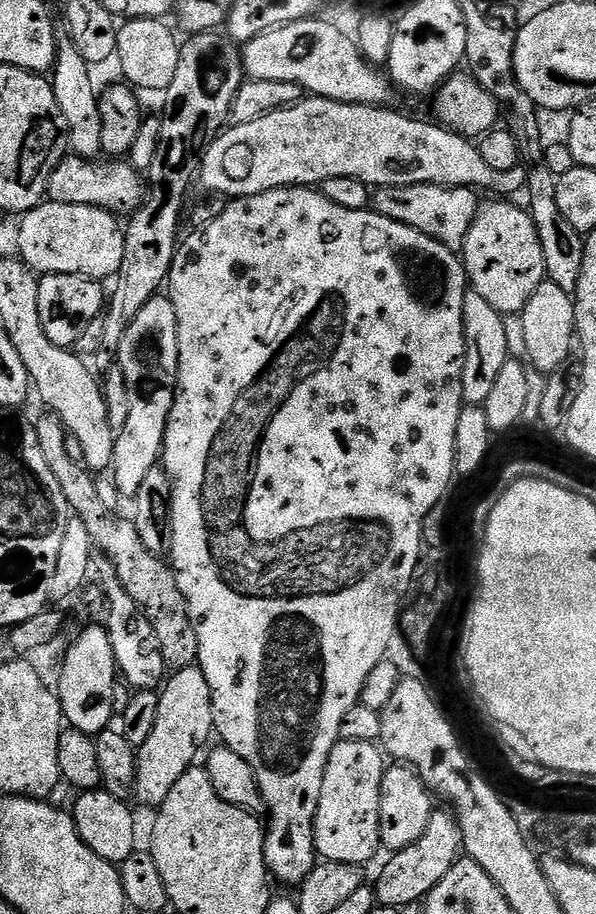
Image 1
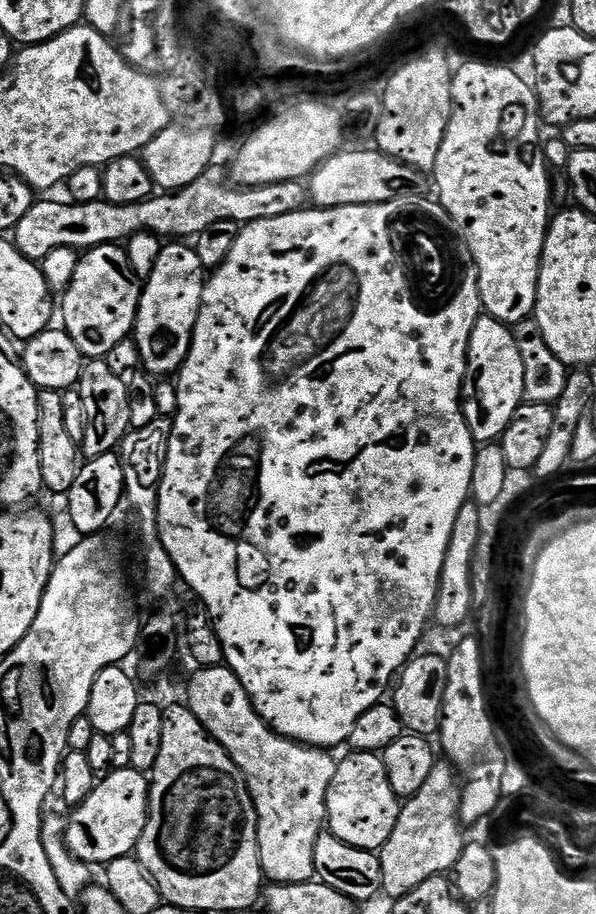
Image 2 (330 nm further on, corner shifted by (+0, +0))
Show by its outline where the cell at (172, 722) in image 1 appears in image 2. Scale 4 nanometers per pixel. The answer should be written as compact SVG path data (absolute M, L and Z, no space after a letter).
M131 766L123 767L109 771L95 790L71 809L72 816L67 817L65 844L73 856L86 865L107 866L118 858L133 855L142 830L146 830L149 777Z

